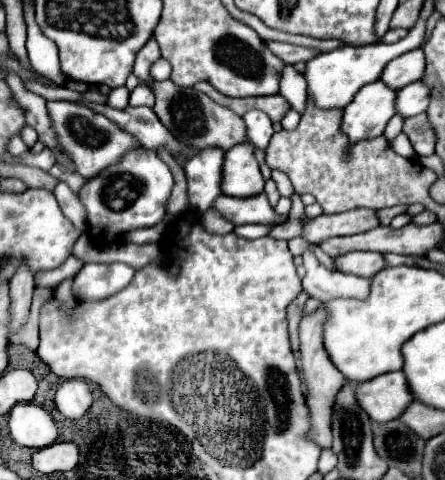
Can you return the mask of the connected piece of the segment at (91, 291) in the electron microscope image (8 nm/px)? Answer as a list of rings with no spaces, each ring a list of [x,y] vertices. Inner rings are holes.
[[[86,264],[74,278],[74,296],[86,300],[104,300],[130,284],[134,270],[126,264]]]

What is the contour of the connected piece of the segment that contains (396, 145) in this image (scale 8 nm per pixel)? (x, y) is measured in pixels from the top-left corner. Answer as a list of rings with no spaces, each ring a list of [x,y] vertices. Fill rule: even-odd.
[[[398,134],[394,140],[392,140],[392,148],[396,154],[404,156],[404,158],[416,158],[416,152],[412,150],[412,144],[408,142],[408,138],[404,134]]]

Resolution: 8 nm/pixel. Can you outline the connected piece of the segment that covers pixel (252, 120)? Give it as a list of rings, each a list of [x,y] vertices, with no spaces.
[[[250,110],[246,116],[246,134],[248,134],[248,140],[256,146],[256,148],[266,148],[268,142],[270,142],[270,136],[274,134],[272,130],[272,122],[270,118],[264,114],[264,112],[258,112],[258,110]]]

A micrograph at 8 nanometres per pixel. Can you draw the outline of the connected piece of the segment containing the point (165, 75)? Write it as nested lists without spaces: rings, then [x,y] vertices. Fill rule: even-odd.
[[[160,58],[160,60],[150,68],[150,76],[152,76],[152,80],[168,80],[168,78],[170,78],[170,64],[168,64],[164,58]]]

